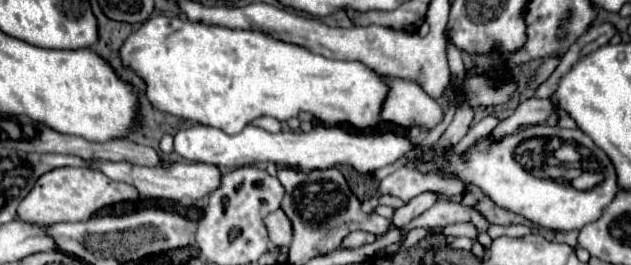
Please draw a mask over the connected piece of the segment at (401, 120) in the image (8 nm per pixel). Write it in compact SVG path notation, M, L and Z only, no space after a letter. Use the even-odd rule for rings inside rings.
M387 76L381 78L389 86L381 110L383 120L391 120L403 128L413 128L417 124L421 128L433 128L441 122L443 110L439 108L439 102L427 96L415 82Z

